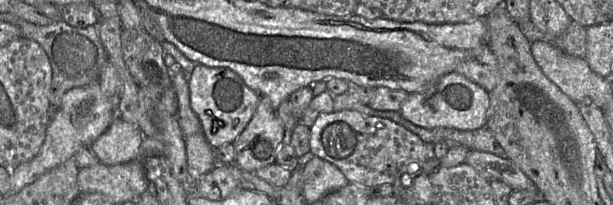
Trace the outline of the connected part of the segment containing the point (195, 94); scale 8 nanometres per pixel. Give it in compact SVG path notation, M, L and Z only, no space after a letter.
M196 64L189 76L188 86L190 106L200 120L206 139L214 149L236 140L252 119L261 99L238 74L228 68Z

